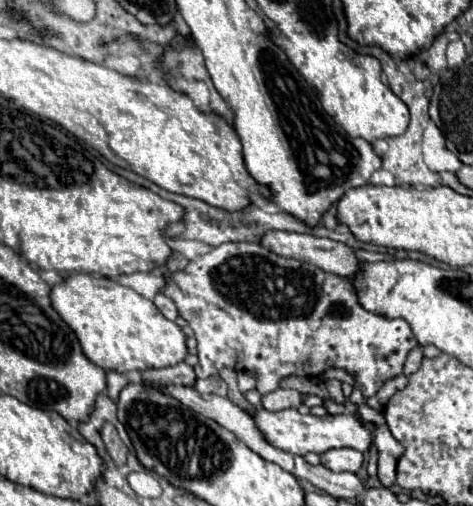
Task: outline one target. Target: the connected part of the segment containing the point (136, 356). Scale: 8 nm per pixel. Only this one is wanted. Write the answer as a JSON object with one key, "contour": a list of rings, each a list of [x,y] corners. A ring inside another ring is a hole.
{"contour":[[[77,273],[63,285],[51,289],[53,309],[75,331],[83,353],[107,371],[147,371],[171,367],[187,357],[187,337],[183,329],[165,319],[153,301],[107,277]]]}

